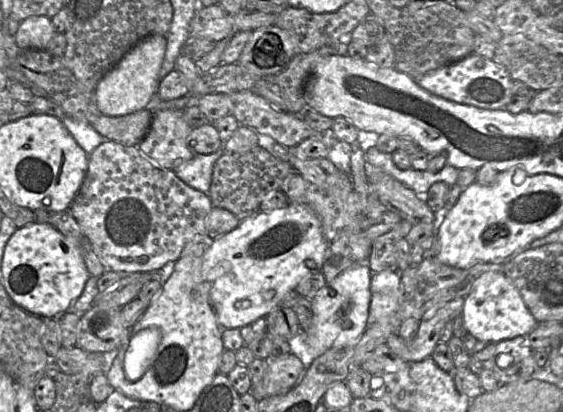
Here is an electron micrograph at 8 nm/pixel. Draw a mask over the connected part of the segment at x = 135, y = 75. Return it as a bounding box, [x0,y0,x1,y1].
[94,35,167,116]

